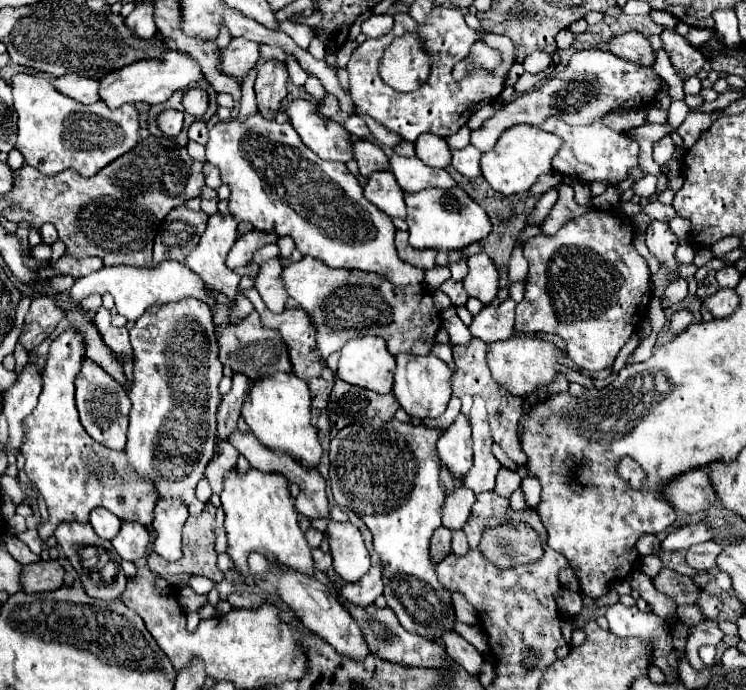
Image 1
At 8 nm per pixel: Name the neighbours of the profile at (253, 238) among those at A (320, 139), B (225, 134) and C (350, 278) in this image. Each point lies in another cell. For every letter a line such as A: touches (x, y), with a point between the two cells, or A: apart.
A: apart
B: touches (266, 232)
C: apart

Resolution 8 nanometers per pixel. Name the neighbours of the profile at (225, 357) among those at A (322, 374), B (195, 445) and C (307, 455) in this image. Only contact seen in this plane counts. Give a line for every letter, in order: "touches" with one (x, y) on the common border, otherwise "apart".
A: touches (279, 335)
B: touches (218, 346)
C: touches (271, 374)

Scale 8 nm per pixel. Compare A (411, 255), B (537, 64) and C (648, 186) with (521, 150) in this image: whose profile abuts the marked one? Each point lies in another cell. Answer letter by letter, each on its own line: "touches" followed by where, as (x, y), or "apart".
A: apart
B: apart
C: apart

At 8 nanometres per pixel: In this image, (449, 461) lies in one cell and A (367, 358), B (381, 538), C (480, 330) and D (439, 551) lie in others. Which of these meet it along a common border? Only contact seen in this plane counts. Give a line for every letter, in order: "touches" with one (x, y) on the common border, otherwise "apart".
A: apart
B: touches (436, 448)
C: apart
D: apart

